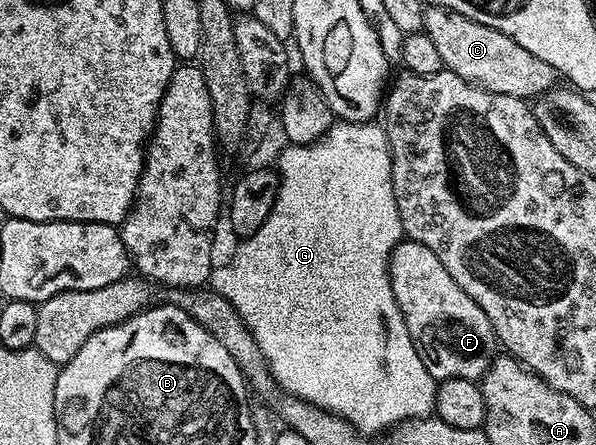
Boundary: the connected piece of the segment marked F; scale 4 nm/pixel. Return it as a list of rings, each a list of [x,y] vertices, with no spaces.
[[[406,238],[400,240],[387,265],[393,286],[393,298],[397,298],[397,306],[405,318],[405,326],[413,338],[415,349],[425,362],[425,370],[429,370],[436,382],[449,378],[482,381],[497,355],[495,327],[491,325],[489,318],[485,318],[485,310],[481,310],[481,306],[477,306],[477,302],[473,302],[473,298],[469,298],[469,294],[465,294],[465,290],[461,290],[457,282],[453,282],[449,270],[441,266],[441,258],[437,258],[437,254],[429,250],[429,246],[421,246],[421,242]]]

